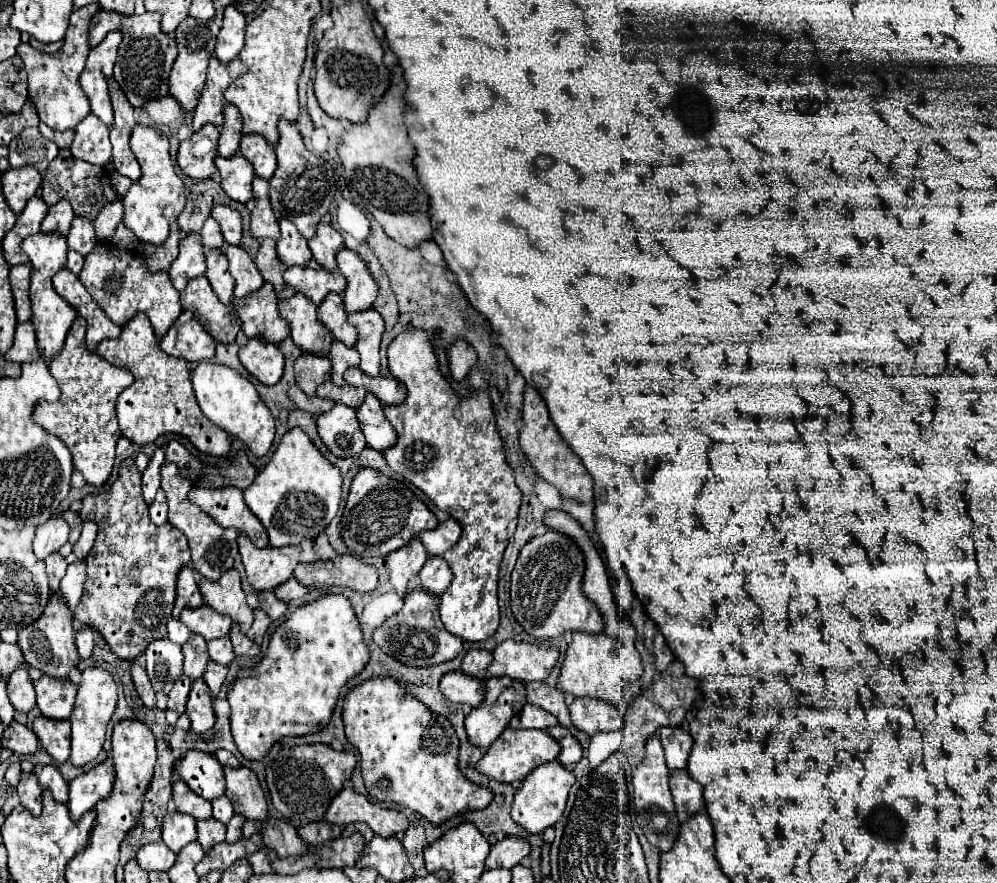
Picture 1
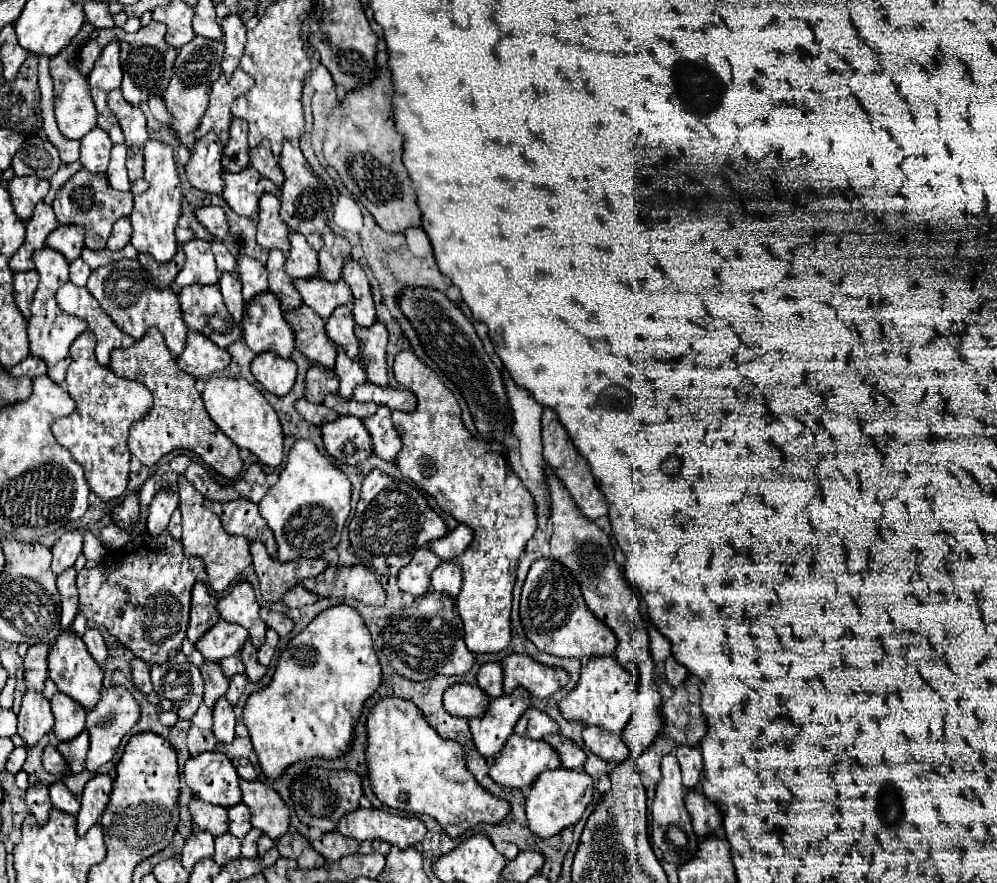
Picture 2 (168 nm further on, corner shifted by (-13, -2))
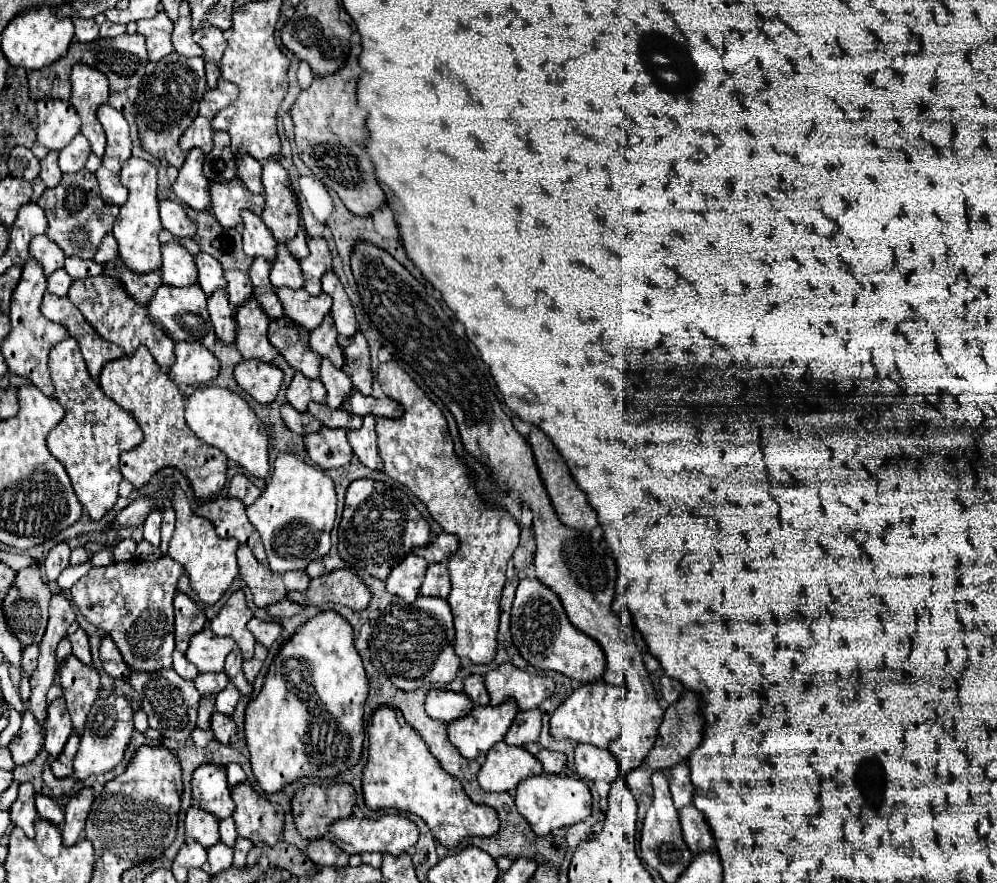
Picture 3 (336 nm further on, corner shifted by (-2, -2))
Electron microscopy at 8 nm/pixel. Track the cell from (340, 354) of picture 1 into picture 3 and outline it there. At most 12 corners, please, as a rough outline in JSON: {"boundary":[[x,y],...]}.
{"boundary":[[323,359],[319,379],[327,405],[339,409],[353,389],[347,373]]}

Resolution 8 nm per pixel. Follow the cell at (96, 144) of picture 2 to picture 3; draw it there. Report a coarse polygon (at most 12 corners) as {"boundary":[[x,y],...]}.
{"boundary":[[77,133],[61,151],[63,173],[77,173],[91,155],[85,135]]}

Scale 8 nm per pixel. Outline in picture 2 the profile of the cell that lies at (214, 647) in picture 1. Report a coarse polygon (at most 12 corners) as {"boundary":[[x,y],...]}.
{"boundary":[[240,655],[220,661],[226,679],[244,673]]}

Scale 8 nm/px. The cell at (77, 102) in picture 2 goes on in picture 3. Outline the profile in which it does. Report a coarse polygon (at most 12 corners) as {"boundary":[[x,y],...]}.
{"boundary":[[39,99],[37,141],[61,151],[81,129],[69,101]]}

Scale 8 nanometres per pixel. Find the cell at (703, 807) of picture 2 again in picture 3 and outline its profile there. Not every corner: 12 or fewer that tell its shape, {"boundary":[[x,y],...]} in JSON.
{"boundary":[[695,805],[679,811],[693,853],[713,849],[711,827]]}

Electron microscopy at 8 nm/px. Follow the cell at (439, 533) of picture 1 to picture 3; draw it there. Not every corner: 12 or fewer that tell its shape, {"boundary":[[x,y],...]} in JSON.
{"boundary":[[441,533],[413,553],[429,563],[447,561],[459,547],[457,535]]}

